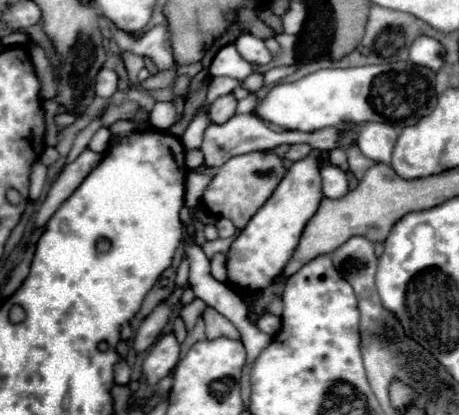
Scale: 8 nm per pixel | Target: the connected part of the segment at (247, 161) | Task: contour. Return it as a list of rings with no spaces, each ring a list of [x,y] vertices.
[[[248,152],[240,156],[232,156],[228,162],[224,162],[220,168],[210,168],[204,162],[198,168],[192,168],[188,172],[200,172],[210,178],[202,202],[206,208],[220,216],[220,218],[230,218],[236,228],[244,228],[248,220],[258,212],[258,208],[270,198],[274,188],[278,186],[280,178],[286,172],[284,160],[276,154],[266,154],[266,152]]]

